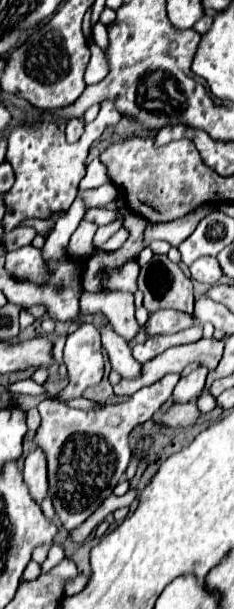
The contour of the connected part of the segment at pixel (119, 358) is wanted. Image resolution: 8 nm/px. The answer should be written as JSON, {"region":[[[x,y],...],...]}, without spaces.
{"region":[[[104,325],[100,329],[100,339],[102,339],[102,347],[112,363],[112,369],[118,371],[122,377],[134,379],[140,375],[140,363],[134,361],[128,343],[112,329],[112,325]]]}

